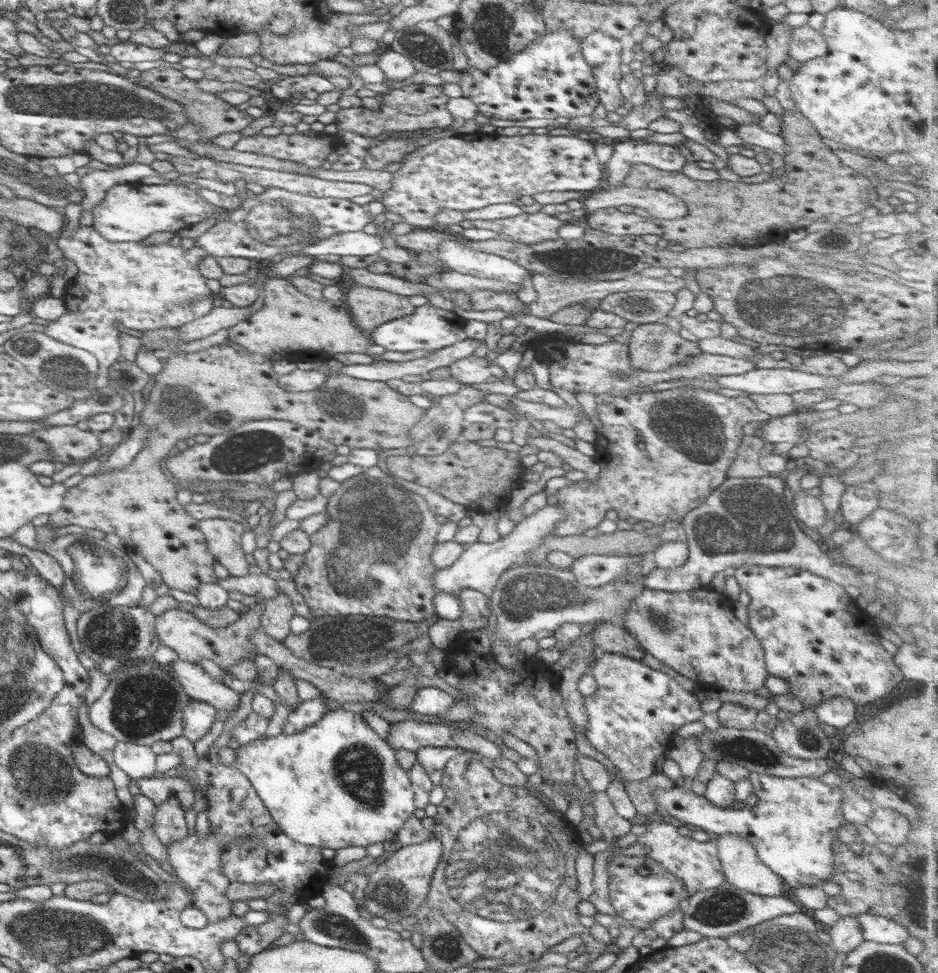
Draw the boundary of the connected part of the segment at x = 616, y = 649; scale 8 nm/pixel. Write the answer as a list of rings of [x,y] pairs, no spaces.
[[[603,621],[593,627],[591,640],[597,646],[597,651],[609,654],[618,654],[640,661],[645,650],[635,638],[630,635],[623,626]]]

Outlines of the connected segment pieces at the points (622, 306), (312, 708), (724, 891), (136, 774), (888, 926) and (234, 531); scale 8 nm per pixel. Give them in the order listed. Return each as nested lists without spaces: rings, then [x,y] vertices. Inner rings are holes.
[[[633,291],[609,294],[598,302],[598,309],[621,316],[636,325],[664,322],[675,304],[675,296],[669,292]]]
[[[321,692],[319,697],[300,701],[294,709],[289,711],[290,714],[286,716],[286,722],[281,734],[288,736],[289,734],[295,734],[298,731],[303,731],[305,728],[312,726],[324,716],[325,705],[326,698]]]
[[[727,882],[715,888],[705,889],[695,894],[687,896],[687,900],[681,906],[683,918],[681,925],[685,930],[699,932],[700,935],[707,938],[726,939],[734,932],[745,930],[750,926],[755,926],[765,920],[771,920],[775,916],[783,914],[793,914],[801,912],[787,896],[761,896],[739,890]]]
[[[126,740],[117,741],[112,751],[112,760],[130,780],[143,780],[157,775],[156,755],[150,746],[138,746]]]
[[[859,913],[854,918],[861,924],[862,940],[877,944],[911,945],[908,930],[891,919],[873,916],[869,913]]]
[[[205,518],[197,521],[196,527],[204,536],[213,559],[224,566],[229,575],[240,577],[249,574],[249,564],[240,543],[245,529],[239,522],[228,518]]]

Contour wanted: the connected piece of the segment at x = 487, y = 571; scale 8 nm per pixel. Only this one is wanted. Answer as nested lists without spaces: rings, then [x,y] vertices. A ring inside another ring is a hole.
[[[546,504],[543,508],[535,510],[528,517],[523,517],[516,522],[512,530],[505,537],[499,538],[497,542],[492,544],[475,542],[464,546],[453,564],[450,564],[448,568],[437,569],[433,573],[433,577],[431,577],[433,588],[436,592],[451,593],[458,593],[463,589],[473,589],[489,599],[499,575],[511,566],[526,564],[527,552],[535,549],[545,536],[554,535],[555,523],[561,521],[561,517],[563,517],[563,512],[557,504]]]

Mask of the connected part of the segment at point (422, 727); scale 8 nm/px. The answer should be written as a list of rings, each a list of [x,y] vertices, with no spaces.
[[[405,719],[390,724],[385,742],[394,751],[403,749],[415,753],[425,746],[447,747],[455,732],[455,729],[445,724],[415,723],[411,719]]]

